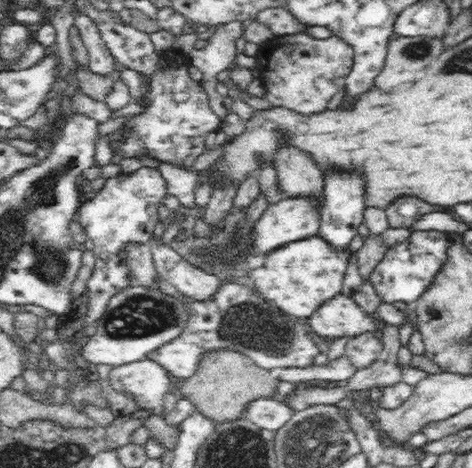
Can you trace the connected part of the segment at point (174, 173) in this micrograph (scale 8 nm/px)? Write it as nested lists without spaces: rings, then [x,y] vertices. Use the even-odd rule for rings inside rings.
[[[160,160],[156,161],[156,169],[166,180],[170,195],[179,199],[182,206],[194,205],[194,190],[201,184],[204,171],[186,171]]]

